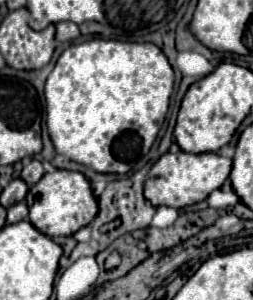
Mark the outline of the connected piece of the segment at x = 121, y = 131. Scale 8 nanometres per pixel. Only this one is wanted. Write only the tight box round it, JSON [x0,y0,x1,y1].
[44,39,174,173]

